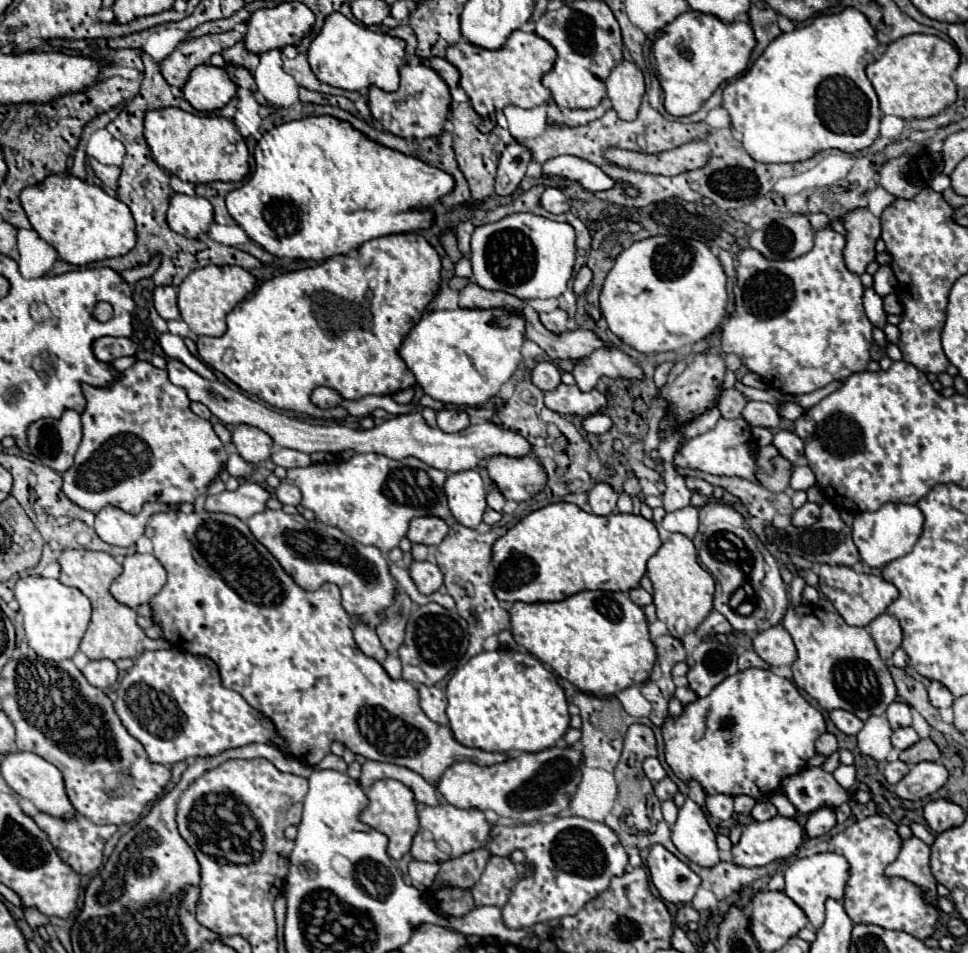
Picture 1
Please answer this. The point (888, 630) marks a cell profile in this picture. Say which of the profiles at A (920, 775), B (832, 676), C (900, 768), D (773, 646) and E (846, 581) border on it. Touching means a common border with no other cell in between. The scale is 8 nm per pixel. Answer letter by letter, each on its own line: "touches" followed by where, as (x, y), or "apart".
A: apart
B: touches (876, 646)
C: apart
D: apart
E: touches (875, 618)

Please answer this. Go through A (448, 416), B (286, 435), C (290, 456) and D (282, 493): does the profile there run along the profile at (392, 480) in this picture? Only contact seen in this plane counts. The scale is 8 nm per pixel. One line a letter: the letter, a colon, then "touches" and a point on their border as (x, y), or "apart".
A: apart
B: touches (402, 458)
C: touches (300, 466)
D: touches (297, 488)

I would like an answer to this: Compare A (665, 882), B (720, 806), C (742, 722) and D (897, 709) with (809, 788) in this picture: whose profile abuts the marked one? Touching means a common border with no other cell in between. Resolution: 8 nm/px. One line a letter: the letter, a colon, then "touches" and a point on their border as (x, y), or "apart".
A: apart
B: apart
C: touches (790, 776)
D: apart

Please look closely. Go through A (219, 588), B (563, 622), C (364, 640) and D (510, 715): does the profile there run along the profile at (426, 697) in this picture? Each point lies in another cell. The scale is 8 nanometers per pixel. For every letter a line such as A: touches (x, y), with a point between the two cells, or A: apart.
A: touches (425, 712)
B: apart
C: apart
D: touches (446, 706)

